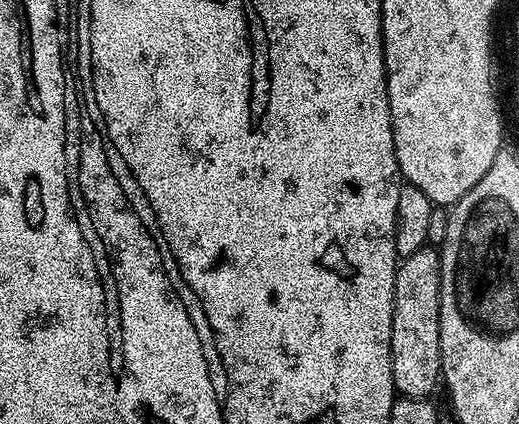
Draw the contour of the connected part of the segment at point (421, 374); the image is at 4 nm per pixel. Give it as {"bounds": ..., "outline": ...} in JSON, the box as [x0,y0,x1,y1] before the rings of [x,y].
{"bounds":[393,246,441,400],"outline":[[[426,246],[398,263],[393,283],[393,386],[402,397],[419,400],[432,397],[441,379],[439,318],[441,317],[441,253]]]}

